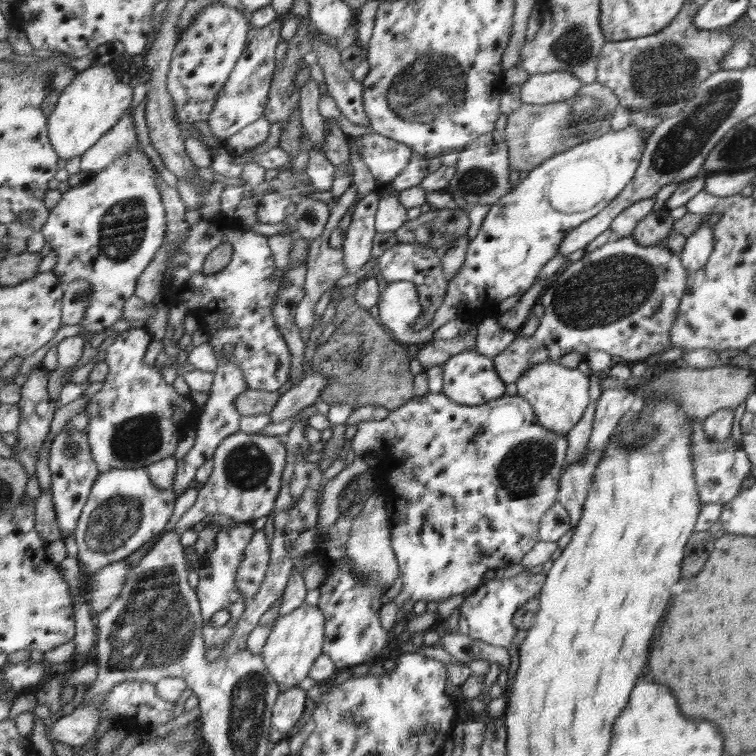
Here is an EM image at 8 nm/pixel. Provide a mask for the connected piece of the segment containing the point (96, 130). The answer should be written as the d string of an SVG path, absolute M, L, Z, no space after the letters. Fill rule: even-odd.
M110 64L93 65L76 74L72 82L60 92L58 104L48 117L51 145L66 160L81 156L94 146L124 114L132 102L132 86L120 82Z

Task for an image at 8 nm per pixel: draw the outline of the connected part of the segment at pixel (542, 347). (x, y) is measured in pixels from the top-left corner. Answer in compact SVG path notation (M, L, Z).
M625 236L624 238L616 238L614 241L607 242L604 246L593 250L592 252L585 252L582 258L575 262L567 263L557 277L554 277L548 288L544 290L540 296L538 302L544 307L544 316L540 319L538 329L532 336L528 338L518 338L512 342L505 350L502 350L494 358L495 370L498 372L500 379L505 384L512 384L519 381L519 379L528 372L530 369L534 369L536 365L543 364L546 361L558 361L559 358L570 353L579 353L584 356L590 350L604 350L610 355L617 355L623 362L638 362L648 360L648 354L656 354L658 352L666 352L666 348L670 346L670 333L672 326L675 325L676 318L678 317L678 311L680 307L680 301L682 296L685 296L684 286L686 284L686 272L687 267L683 265L682 257L680 254L670 251L665 243L655 244L654 246L643 246L642 243L638 243L631 236Z

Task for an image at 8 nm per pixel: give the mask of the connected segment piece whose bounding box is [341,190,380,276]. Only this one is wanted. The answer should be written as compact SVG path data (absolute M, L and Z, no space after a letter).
M374 190L358 201L348 231L343 238L341 251L347 268L347 276L358 272L373 256L375 214L380 197Z

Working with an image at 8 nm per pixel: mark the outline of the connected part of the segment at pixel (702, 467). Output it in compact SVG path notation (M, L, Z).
M700 419L691 420L691 430L694 430L692 453L696 466L695 478L702 504L729 503L740 494L742 480L748 476L748 464L752 468L750 456L732 438L724 442L714 442L708 438L703 430L703 421Z

